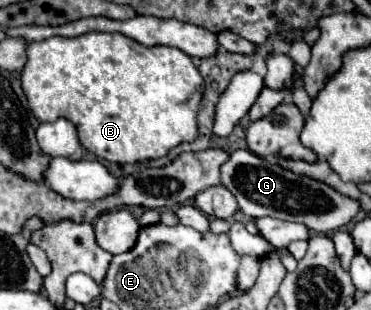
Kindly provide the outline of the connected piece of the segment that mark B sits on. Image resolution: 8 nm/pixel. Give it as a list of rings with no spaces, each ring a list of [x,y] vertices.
[[[85,33],[73,39],[67,37],[49,37],[45,41],[33,41],[27,45],[27,63],[21,71],[21,87],[23,93],[27,97],[29,109],[33,111],[33,115],[39,121],[57,121],[61,117],[69,119],[77,131],[79,131],[79,143],[95,153],[99,159],[107,159],[113,163],[137,163],[137,161],[145,161],[145,159],[155,159],[155,157],[163,157],[167,155],[169,149],[177,147],[183,141],[191,141],[195,139],[195,111],[199,107],[199,95],[203,93],[203,77],[199,75],[199,71],[195,69],[195,65],[191,63],[191,57],[185,55],[181,49],[177,47],[167,47],[167,45],[155,45],[155,47],[145,47],[121,33]]]

